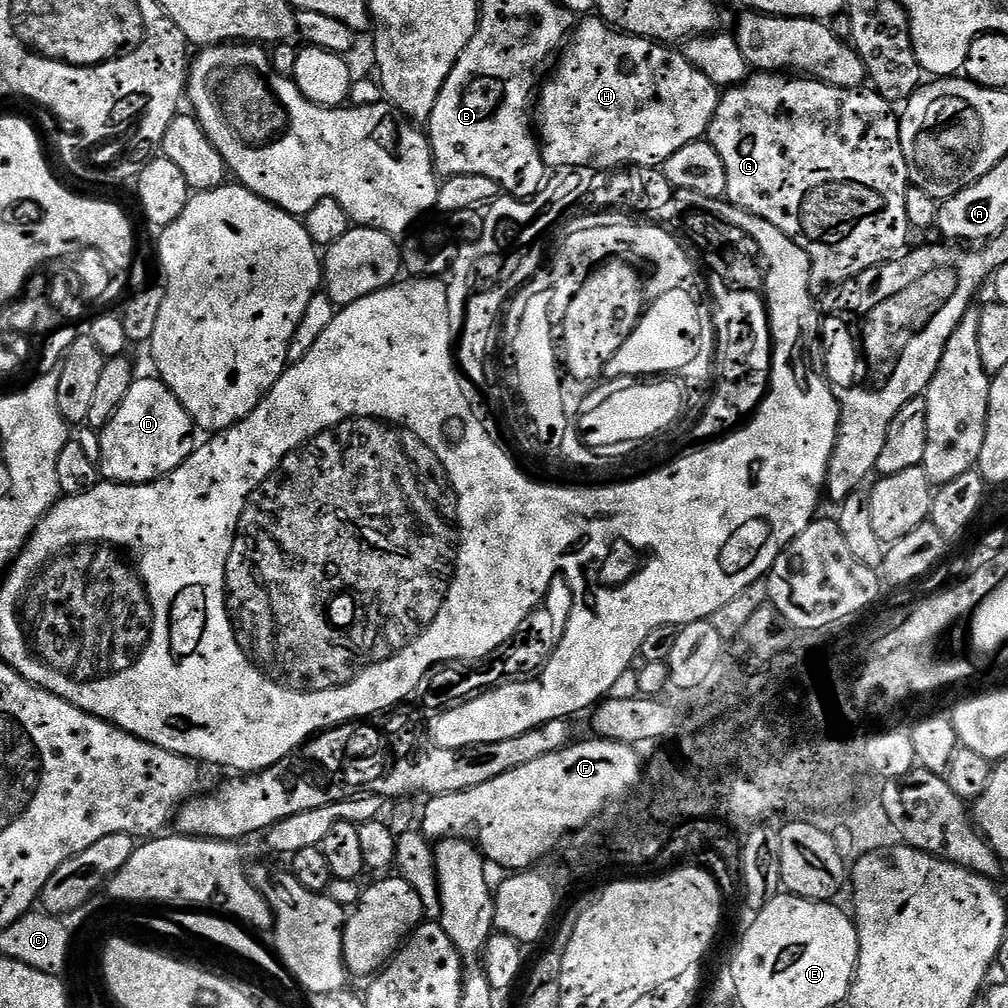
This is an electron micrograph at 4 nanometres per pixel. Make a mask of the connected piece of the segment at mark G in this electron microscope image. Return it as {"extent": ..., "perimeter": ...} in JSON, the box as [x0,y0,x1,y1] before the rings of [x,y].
{"extent":[706,71,910,293],"perimeter":[[[757,71],[755,74],[749,75],[744,83],[727,89],[721,95],[718,110],[714,110],[714,118],[710,122],[706,138],[712,143],[714,150],[718,150],[718,158],[722,158],[722,166],[726,166],[724,196],[728,203],[770,222],[770,226],[778,226],[778,230],[782,230],[782,234],[786,234],[794,243],[802,246],[802,250],[806,250],[812,263],[812,273],[808,285],[812,287],[813,292],[831,293],[832,288],[838,287],[839,284],[844,284],[847,280],[855,281],[860,273],[886,264],[889,260],[897,259],[909,247],[910,225],[906,214],[906,194],[910,187],[910,181],[906,158],[902,154],[900,145],[900,118],[897,109],[887,100],[882,99],[876,91],[869,90],[864,86],[835,88],[826,82],[805,78],[800,74],[787,76],[779,72]]]}

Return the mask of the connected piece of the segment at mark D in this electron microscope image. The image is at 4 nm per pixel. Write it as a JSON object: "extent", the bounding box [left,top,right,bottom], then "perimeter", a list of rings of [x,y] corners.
{"extent":[98,378,194,484],"perimeter":[[[158,378],[133,379],[122,406],[99,433],[98,467],[105,481],[117,484],[147,484],[169,476],[192,455],[194,425],[190,414]]]}

